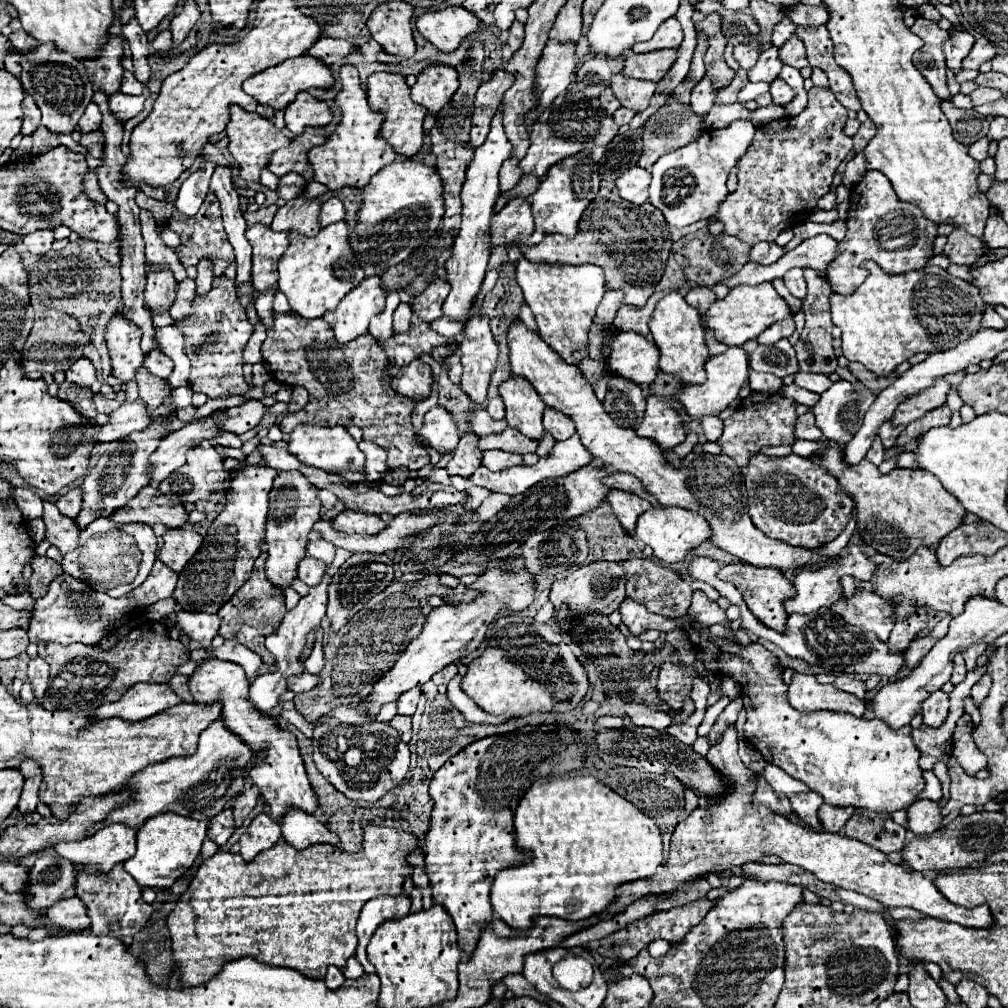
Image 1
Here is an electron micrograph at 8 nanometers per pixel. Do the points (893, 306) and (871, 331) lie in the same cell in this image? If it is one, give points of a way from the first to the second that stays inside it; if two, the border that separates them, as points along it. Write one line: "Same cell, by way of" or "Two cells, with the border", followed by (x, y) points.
Same cell, by way of (885, 308), (872, 321)

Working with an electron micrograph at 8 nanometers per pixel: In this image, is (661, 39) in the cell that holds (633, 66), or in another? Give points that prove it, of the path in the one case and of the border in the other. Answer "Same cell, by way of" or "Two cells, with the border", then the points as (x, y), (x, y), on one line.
Two cells, with the border (632, 52), (639, 54), (653, 52), (654, 50), (661, 49), (665, 49), (667, 51), (676, 51)

